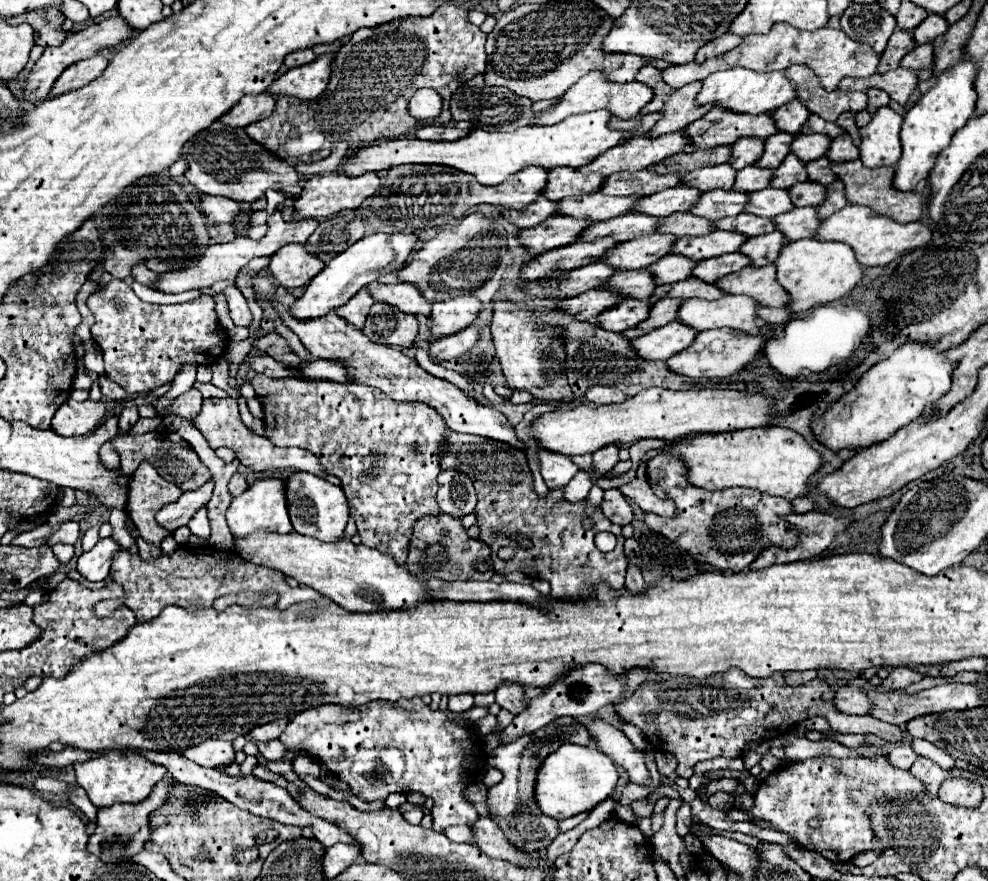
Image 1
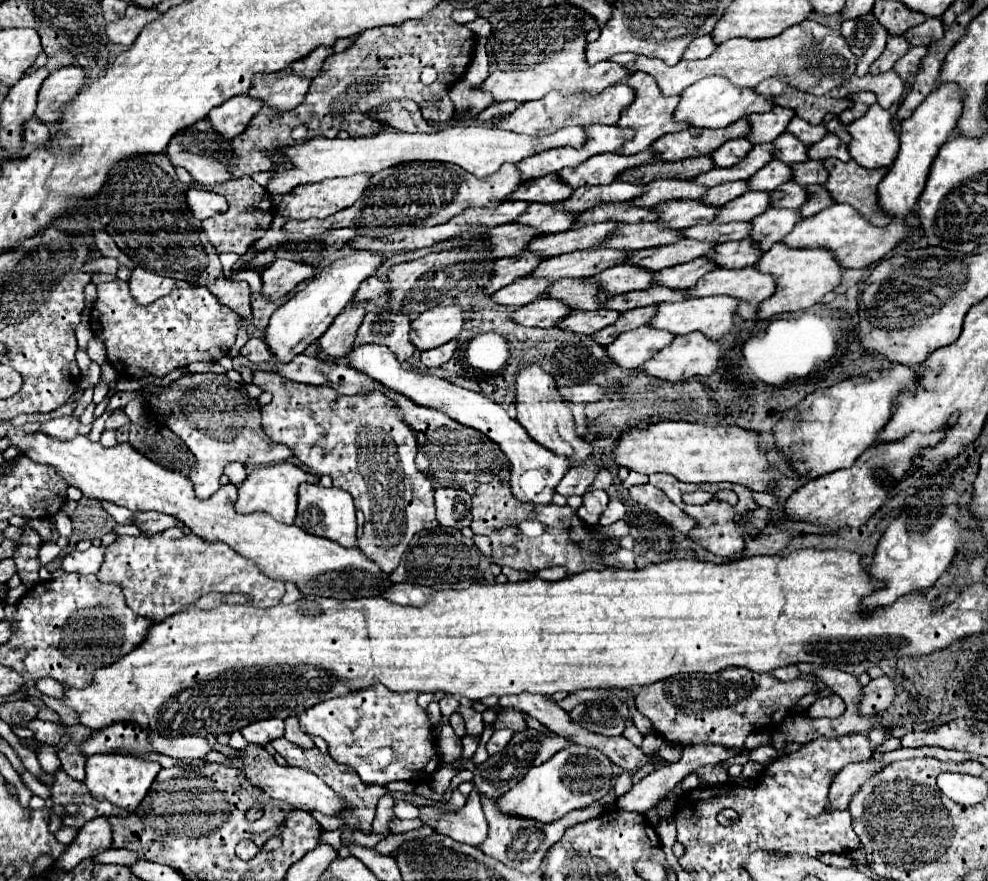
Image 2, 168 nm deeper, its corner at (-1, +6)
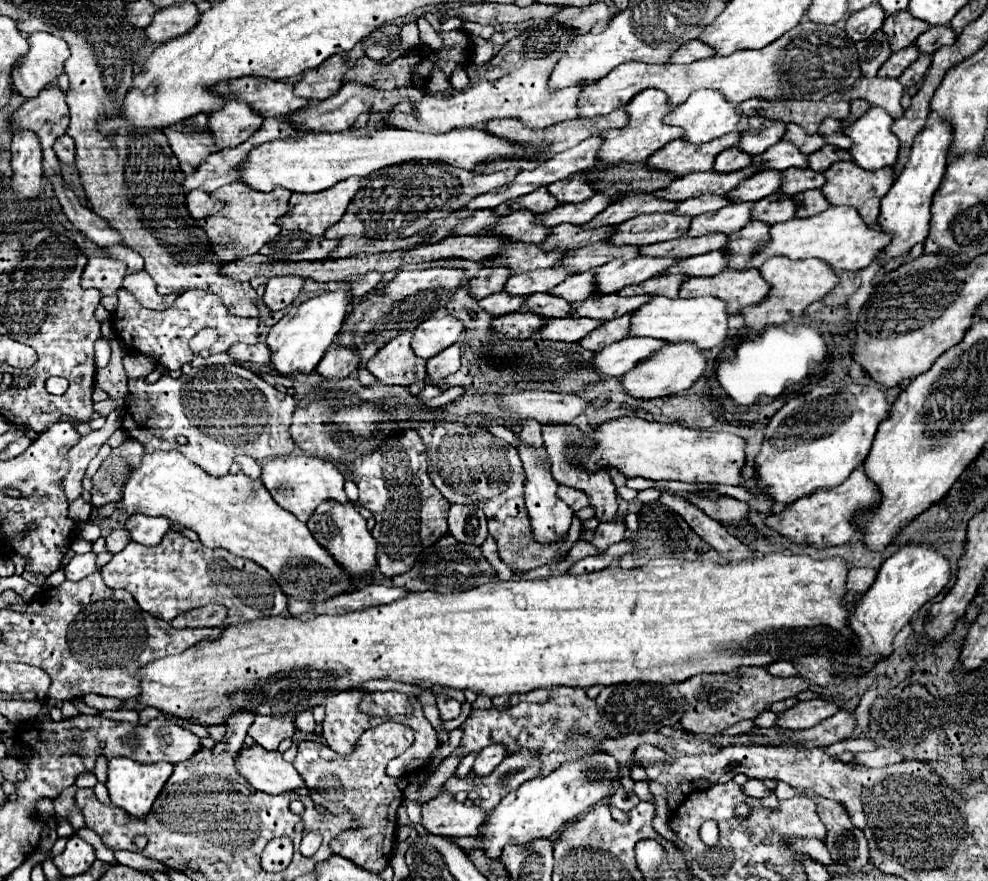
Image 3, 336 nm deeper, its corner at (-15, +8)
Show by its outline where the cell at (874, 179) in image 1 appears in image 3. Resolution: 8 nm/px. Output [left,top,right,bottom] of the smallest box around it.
[821,162,895,230]

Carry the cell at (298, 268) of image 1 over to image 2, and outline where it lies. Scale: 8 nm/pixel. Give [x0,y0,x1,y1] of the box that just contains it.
[261,258,315,300]

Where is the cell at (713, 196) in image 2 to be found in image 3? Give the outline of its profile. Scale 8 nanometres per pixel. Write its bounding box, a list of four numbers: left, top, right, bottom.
[675,194,729,216]

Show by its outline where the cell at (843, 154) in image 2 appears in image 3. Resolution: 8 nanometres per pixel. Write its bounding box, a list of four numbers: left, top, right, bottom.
[807,146,851,172]

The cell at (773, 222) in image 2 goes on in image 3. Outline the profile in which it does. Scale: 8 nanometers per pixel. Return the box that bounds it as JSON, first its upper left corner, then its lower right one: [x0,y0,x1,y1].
[727,220,771,270]

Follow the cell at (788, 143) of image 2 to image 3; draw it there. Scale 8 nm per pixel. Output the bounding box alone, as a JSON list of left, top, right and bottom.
[751,140,807,172]

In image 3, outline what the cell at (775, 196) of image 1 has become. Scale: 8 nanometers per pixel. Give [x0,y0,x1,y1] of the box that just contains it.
[685,202,753,236]

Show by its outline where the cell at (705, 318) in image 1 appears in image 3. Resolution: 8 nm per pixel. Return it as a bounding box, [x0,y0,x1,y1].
[629,296,727,350]

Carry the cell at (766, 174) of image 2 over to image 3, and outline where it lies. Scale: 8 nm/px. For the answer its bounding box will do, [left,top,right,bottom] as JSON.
[725,170,779,202]

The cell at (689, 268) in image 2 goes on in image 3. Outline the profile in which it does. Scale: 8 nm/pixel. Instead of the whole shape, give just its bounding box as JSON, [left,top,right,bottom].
[617,274,687,298]

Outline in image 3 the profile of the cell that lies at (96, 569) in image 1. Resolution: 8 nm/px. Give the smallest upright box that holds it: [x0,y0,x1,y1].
[63,552,97,582]

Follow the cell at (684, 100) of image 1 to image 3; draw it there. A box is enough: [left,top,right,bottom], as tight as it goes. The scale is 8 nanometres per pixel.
[597,88,683,164]

